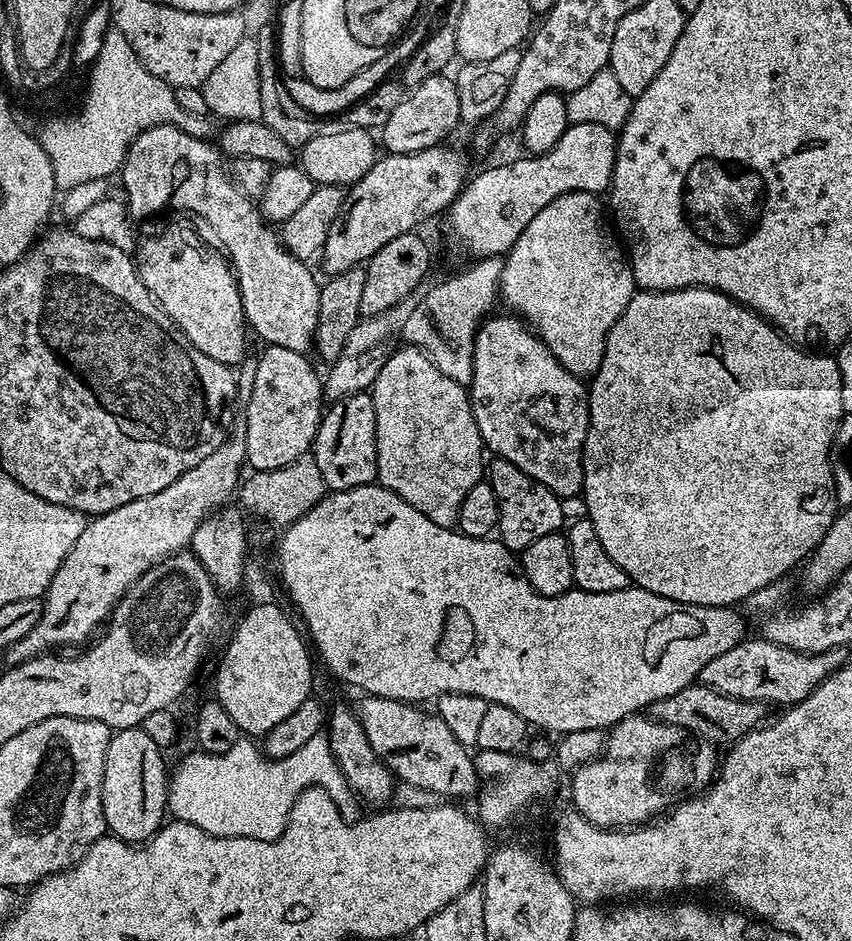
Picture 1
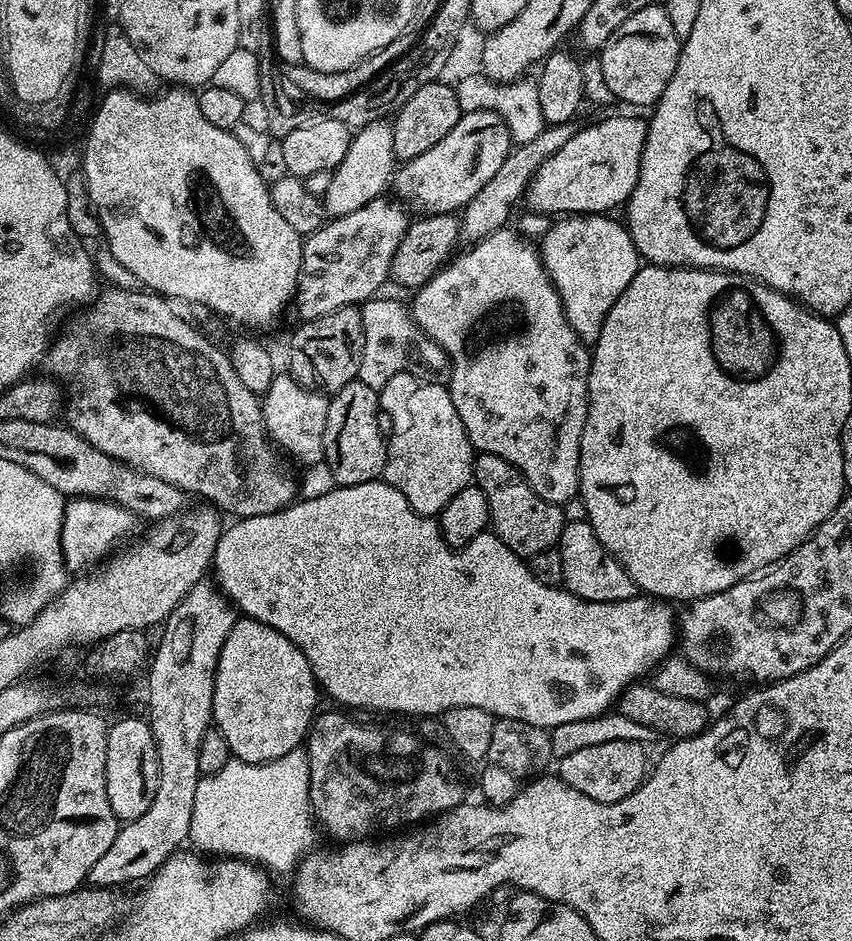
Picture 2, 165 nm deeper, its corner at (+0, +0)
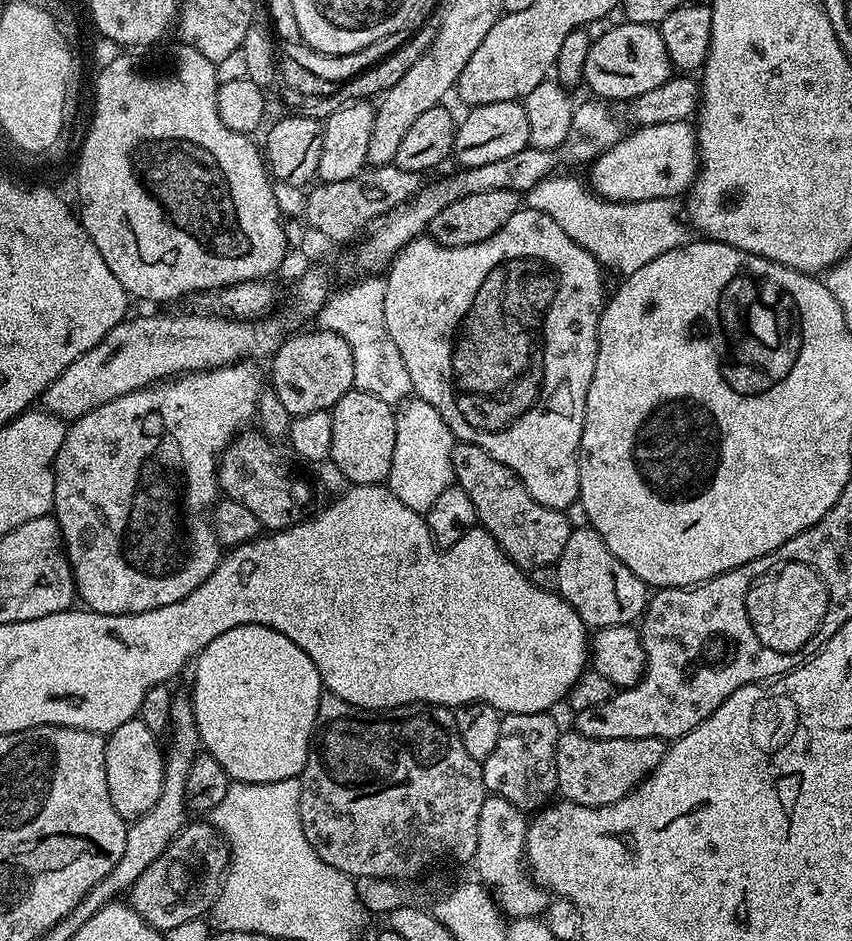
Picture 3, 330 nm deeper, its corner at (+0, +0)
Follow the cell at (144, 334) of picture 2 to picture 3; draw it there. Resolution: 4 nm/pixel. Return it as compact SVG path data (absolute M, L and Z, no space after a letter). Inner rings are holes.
M241 431L220 457L219 491L229 500L242 502L242 506L252 511L254 518L258 518L258 522L265 529L275 530L294 526L305 515L304 503L315 502L317 489L314 484L312 489L311 482L304 477L303 470L299 468L301 465L287 451L279 452L276 449L279 447L263 432L248 431Z

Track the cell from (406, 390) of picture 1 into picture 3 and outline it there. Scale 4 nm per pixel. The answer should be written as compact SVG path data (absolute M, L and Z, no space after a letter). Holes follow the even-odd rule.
M408 398L399 405L394 430L394 458L390 462L386 487L398 498L398 502L410 506L410 510L427 514L430 506L454 483L452 475L452 447L457 444L450 426L430 406L419 398Z

